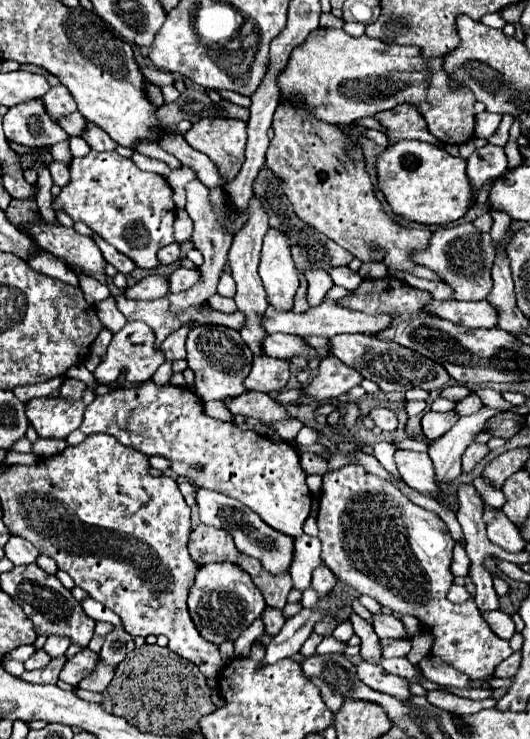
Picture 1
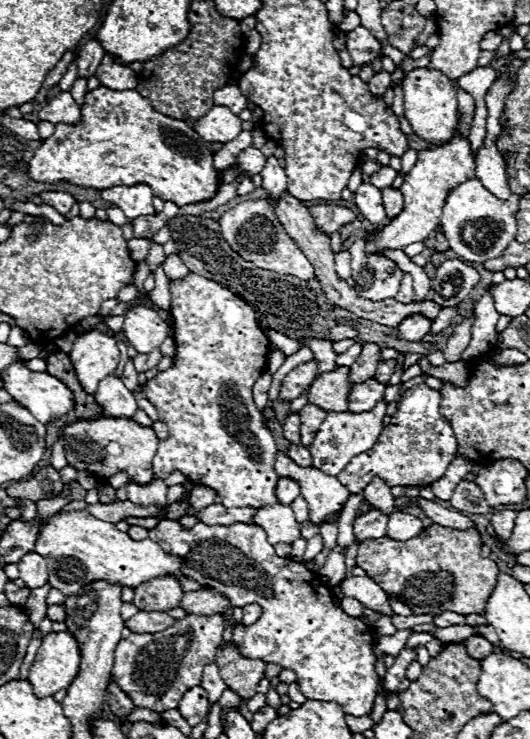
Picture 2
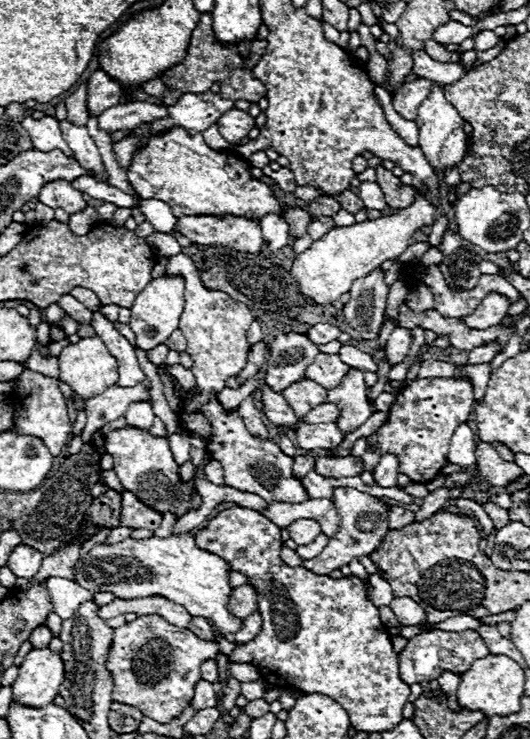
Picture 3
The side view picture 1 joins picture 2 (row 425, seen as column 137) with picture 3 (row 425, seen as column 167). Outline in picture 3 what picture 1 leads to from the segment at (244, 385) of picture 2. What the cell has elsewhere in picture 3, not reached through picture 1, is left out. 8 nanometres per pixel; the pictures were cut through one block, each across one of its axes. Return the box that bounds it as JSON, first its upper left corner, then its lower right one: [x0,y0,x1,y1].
[166,254,308,502]

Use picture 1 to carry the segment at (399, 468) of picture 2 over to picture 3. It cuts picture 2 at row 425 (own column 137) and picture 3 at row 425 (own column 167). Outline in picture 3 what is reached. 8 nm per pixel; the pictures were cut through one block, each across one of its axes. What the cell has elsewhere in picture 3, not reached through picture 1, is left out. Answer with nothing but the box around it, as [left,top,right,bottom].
[370,378,474,484]

